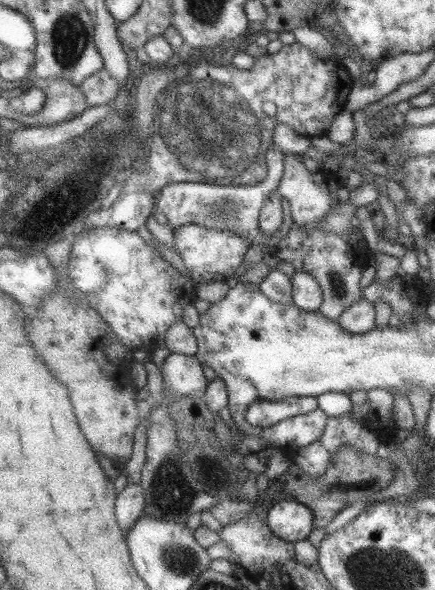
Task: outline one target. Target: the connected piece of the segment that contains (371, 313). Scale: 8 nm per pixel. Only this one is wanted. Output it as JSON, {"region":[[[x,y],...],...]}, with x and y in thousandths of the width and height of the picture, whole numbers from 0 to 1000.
{"region":[[[830,507],[795,522],[793,529],[775,537],[772,546],[791,556],[793,563],[839,566],[864,556],[862,541],[864,520],[860,514],[844,507]]]}

